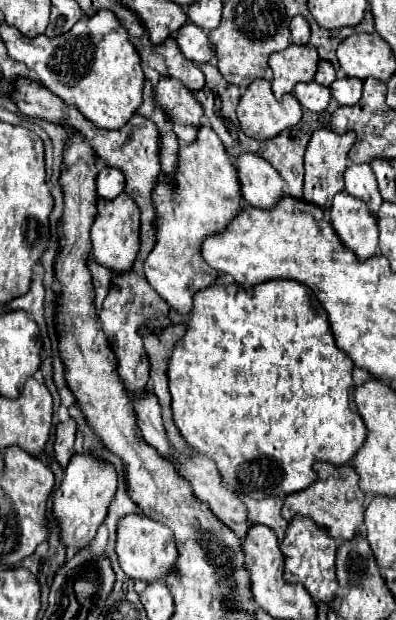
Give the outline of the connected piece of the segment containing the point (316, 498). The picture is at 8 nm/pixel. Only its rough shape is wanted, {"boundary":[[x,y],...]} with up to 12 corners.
{"boundary":[[316,461],[318,481],[284,499],[340,545],[362,527],[366,495],[350,463]]}

